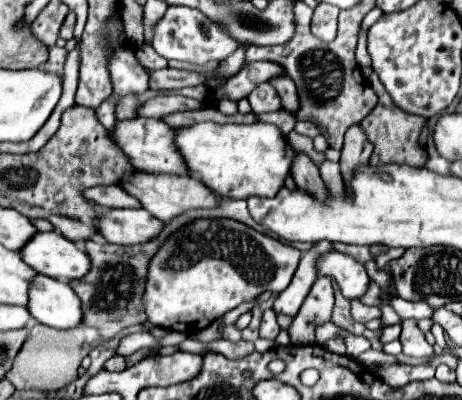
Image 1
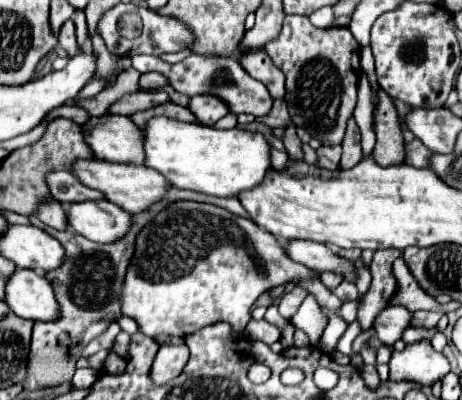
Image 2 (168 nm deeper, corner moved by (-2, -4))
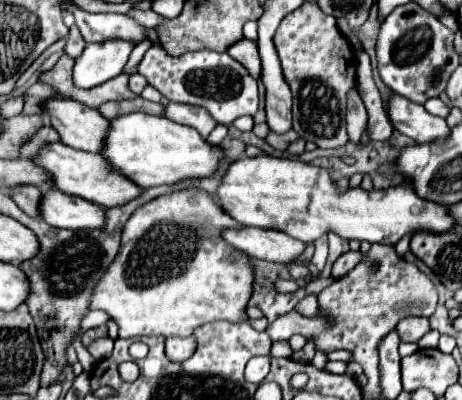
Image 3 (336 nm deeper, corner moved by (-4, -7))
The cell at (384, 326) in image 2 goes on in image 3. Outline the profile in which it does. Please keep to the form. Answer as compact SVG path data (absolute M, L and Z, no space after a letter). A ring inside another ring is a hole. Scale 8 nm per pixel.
M405 317L397 323L395 331L399 333L401 341L419 341L429 331L427 317Z

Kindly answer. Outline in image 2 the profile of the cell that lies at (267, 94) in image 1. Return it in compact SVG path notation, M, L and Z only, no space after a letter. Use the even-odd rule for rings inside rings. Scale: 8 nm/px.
M191 54L185 60L181 60L179 64L167 64L157 56L133 56L133 68L139 72L159 72L163 74L169 84L187 96L195 96L195 94L209 94L209 96L217 96L221 100L225 100L227 108L231 114L241 114L241 112L249 112L253 116L265 116L271 110L271 94L269 90L257 82L255 78L251 78L243 66L239 64L239 60L235 56L205 56L205 54Z

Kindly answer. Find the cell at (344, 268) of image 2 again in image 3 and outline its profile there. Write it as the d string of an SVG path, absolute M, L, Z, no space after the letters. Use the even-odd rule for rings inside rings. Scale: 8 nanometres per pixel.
M243 227L241 231L225 231L227 243L239 247L253 259L265 259L273 263L293 263L303 255L305 243L289 237L281 231L267 231L257 227Z

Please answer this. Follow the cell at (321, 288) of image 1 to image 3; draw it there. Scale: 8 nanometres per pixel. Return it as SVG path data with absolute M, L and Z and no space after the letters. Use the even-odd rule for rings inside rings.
M359 251L343 253L343 255L333 263L333 273L331 273L331 277L333 277L333 279L341 279L341 277L347 275L347 273L355 267L355 263L359 263L361 259L363 259L363 255L361 255Z

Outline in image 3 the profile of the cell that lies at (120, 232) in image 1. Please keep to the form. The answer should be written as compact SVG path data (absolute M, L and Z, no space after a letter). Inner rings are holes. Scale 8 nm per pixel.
M43 191L43 221L59 229L103 229L107 215L97 203L61 191Z

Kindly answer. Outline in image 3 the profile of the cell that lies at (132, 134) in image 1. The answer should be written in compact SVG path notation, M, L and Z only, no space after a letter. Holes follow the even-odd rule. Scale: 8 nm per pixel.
M47 101L49 123L59 131L65 145L81 149L87 153L103 153L109 119L99 111L79 103L79 101Z

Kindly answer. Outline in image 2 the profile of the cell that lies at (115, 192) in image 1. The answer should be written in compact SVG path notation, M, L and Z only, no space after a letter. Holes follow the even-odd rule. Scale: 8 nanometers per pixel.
M57 170L57 172L47 172L45 174L45 182L49 186L51 196L61 202L61 204L69 204L69 202L79 202L79 200L97 200L103 198L101 192L95 192L91 188L85 188L77 178L73 178L69 172L65 170Z

